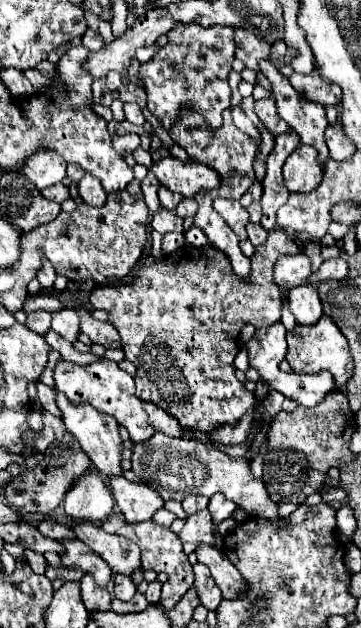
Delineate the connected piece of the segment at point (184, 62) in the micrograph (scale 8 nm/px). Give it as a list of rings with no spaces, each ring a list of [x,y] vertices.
[[[191,23],[183,27],[173,27],[167,37],[169,43],[139,69],[145,81],[149,111],[161,119],[165,129],[169,129],[181,109],[185,105],[191,105],[197,113],[205,117],[211,129],[219,129],[223,123],[221,113],[231,105],[227,75],[231,71],[231,61],[235,59],[233,29],[225,25],[201,27],[197,23]]]

